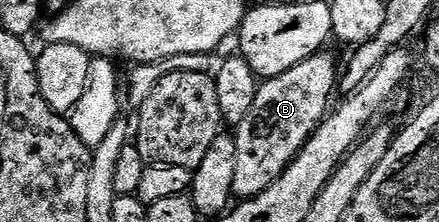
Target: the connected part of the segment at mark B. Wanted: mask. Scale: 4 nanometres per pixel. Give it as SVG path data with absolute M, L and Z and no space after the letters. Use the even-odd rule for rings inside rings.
M328 50L315 52L310 58L298 62L298 66L286 70L286 74L267 77L257 87L254 106L250 106L250 114L246 114L246 118L242 118L242 122L234 128L238 159L234 165L232 195L237 201L251 200L253 196L262 194L288 169L288 165L300 155L306 142L314 135L316 127L329 111L333 103L332 91L337 91L337 88L338 68L336 72L336 60Z

